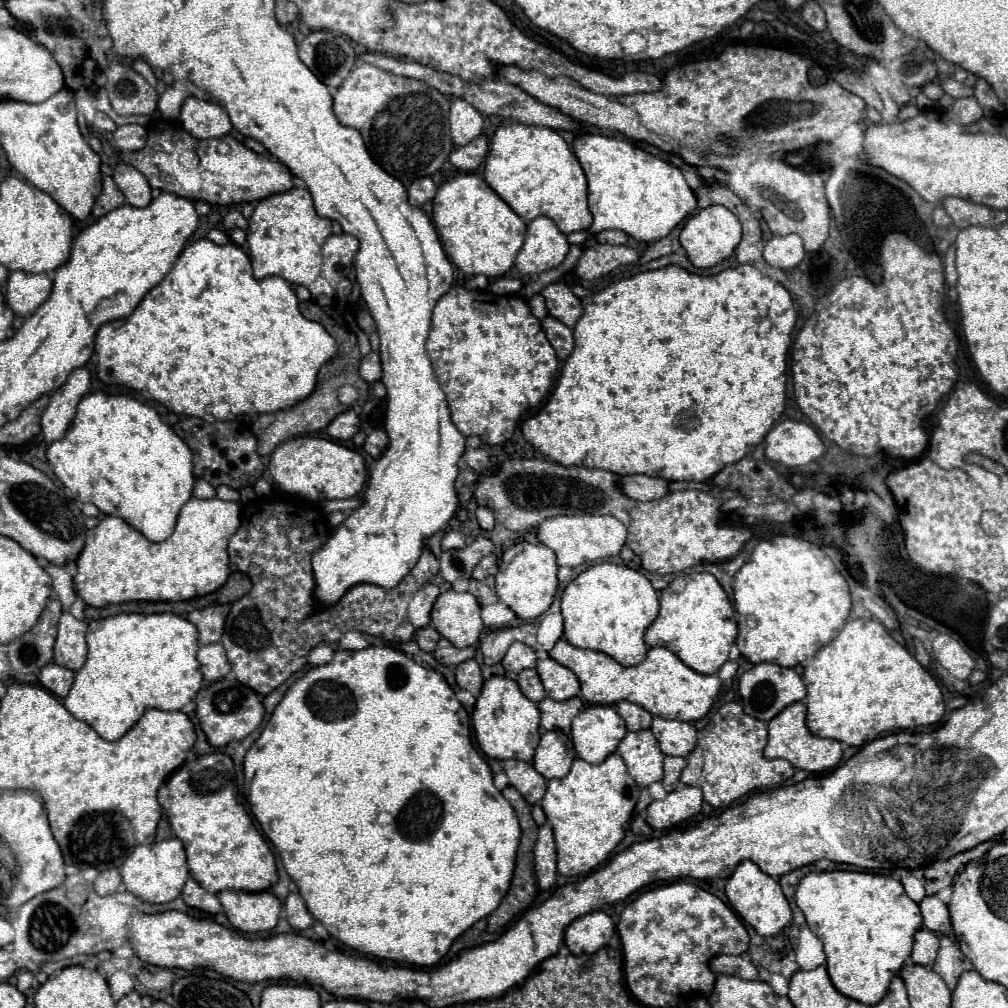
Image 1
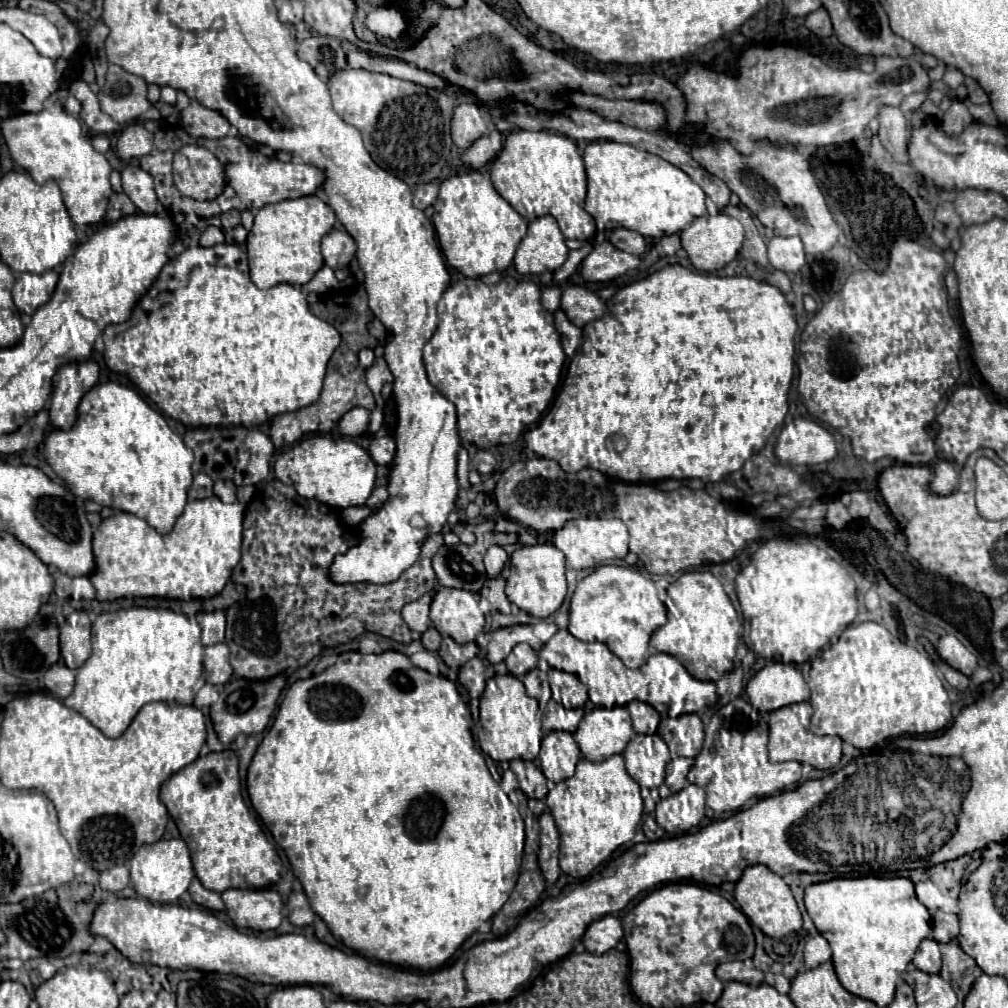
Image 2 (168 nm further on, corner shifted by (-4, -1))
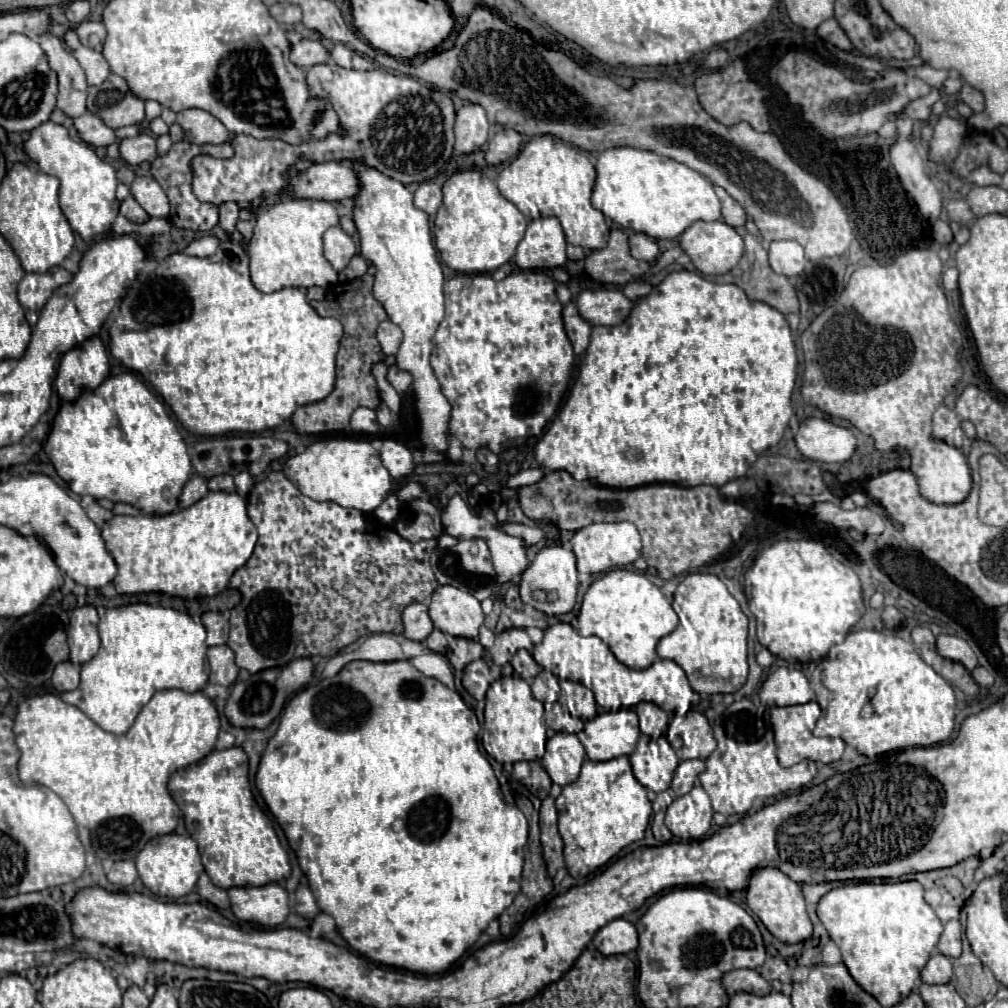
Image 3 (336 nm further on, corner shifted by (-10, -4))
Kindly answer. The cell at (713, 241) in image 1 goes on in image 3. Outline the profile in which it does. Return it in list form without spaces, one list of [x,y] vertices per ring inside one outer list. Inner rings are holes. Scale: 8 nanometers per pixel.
[[[698,220],[694,224],[690,224],[684,234],[680,236],[680,248],[692,258],[692,264],[708,276],[718,276],[718,274],[726,274],[730,272],[742,258],[744,252],[744,240],[742,234],[736,228],[730,228],[728,224],[716,220],[716,222],[704,222]]]

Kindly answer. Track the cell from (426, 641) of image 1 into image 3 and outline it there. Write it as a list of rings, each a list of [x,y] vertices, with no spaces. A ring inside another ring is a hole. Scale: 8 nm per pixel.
[[[432,630],[432,634],[426,638],[426,646],[428,646],[432,652],[444,654],[446,648],[448,648],[448,640],[446,640],[446,636],[444,636],[440,630]]]

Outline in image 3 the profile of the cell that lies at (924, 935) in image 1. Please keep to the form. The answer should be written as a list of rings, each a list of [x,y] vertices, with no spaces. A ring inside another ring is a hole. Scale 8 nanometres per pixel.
[[[934,954],[926,968],[922,970],[922,982],[924,984],[948,984],[952,980],[952,960],[942,956],[942,954]]]

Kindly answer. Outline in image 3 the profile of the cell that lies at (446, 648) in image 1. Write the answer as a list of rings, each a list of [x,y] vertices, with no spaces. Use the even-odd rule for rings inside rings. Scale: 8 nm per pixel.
[[[448,636],[448,660],[454,666],[454,670],[462,672],[466,664],[470,664],[482,656],[484,656],[484,648],[478,640]]]

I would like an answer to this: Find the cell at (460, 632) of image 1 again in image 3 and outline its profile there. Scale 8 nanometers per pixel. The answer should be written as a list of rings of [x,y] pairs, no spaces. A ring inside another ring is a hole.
[[[450,584],[434,590],[428,604],[428,616],[434,628],[462,638],[478,638],[478,628],[484,622],[480,602]]]

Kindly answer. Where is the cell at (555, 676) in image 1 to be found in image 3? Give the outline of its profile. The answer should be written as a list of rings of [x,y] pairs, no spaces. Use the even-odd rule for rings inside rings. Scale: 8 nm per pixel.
[[[563,680],[560,682],[561,693],[565,695],[567,711],[574,717],[582,720],[592,720],[598,712],[594,694],[578,682]]]

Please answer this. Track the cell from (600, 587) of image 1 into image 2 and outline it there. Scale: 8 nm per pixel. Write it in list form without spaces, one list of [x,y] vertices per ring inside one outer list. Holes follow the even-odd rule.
[[[600,565],[578,581],[570,599],[568,631],[586,643],[604,643],[628,667],[638,669],[650,655],[650,635],[666,623],[666,607],[658,597],[654,581],[634,569]]]

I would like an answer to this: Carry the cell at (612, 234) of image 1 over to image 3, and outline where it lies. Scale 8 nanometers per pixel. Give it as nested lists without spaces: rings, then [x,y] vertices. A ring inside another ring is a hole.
[[[630,234],[630,250],[632,256],[638,260],[654,262],[658,258],[658,244],[646,234]]]

